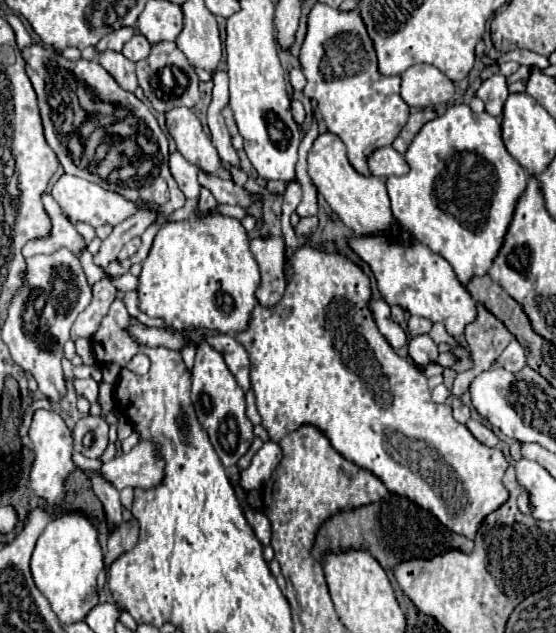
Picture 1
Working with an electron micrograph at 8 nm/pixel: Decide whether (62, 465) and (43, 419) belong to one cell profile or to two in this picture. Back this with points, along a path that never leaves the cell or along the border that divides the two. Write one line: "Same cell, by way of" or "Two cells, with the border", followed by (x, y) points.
Same cell, by way of (59, 465)

